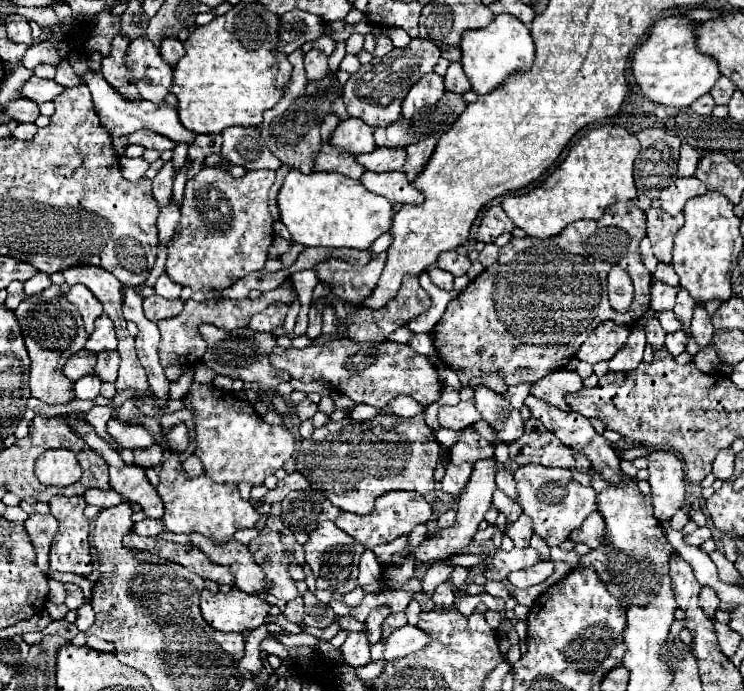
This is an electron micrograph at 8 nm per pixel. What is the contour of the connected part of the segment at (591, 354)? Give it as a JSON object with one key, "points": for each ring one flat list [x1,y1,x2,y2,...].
{"points":[[602,322,596,326,596,330,588,336,588,340,578,348,576,358,584,360,588,364,598,364,610,360,628,338,630,330,626,326,620,326,616,322]]}

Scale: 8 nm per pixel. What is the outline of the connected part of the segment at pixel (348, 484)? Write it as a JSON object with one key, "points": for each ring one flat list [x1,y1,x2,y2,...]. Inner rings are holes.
{"points":[[378,414,378,416,374,416,372,420,364,420,364,422,358,422,358,420,354,420,354,418,344,418,344,420,340,420,340,422,326,422,322,428,316,428,314,434,312,434,308,440,300,440,300,442,298,442,298,450,294,452,294,458,296,458,296,470,302,472,302,474,308,478,310,486,312,486,314,490,322,490,322,494,326,494,326,498,330,498,330,502,332,502,334,506,338,506,340,510,344,510,344,512,354,512,354,514,364,514,364,516,366,516,366,514,372,514,372,512,374,512,374,502,376,502,376,498,380,498,382,494,386,494,386,492,390,492,390,490,414,490,414,492,418,492,418,494,422,494,428,504,436,504,436,502,438,502,436,492,434,492,434,468,436,468,438,462,440,462,440,446,438,446,436,438,434,438,434,432,426,426,424,414,418,414,418,416,414,416,414,418,402,418,402,416,394,416,394,414]]}

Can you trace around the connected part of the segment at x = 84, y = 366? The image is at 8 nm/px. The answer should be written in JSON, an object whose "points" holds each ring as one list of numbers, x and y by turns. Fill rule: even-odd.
{"points":[[80,350,78,354,74,354,66,366,64,366,64,376,70,380,70,382,76,382,80,380,82,376,88,376,88,374,94,374,94,366,96,366,96,354,88,352,88,350]]}

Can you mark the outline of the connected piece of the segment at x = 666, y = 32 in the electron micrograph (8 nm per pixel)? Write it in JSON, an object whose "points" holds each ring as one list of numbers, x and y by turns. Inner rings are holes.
{"points":[[668,16,654,24,648,40,632,58,632,72,646,98,666,106,690,106,716,84,720,78,718,62,712,56,698,52,696,30,698,22,686,16]]}

